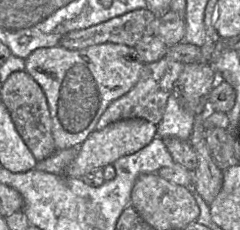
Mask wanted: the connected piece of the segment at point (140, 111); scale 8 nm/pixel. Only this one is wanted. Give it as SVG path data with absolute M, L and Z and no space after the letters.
M165 56L155 62L144 64L139 80L133 88L120 98L112 101L96 124L96 130L101 130L107 125L132 118L145 119L157 125L165 111L167 100L173 93L175 81L183 71L184 64L174 60L169 60Z

